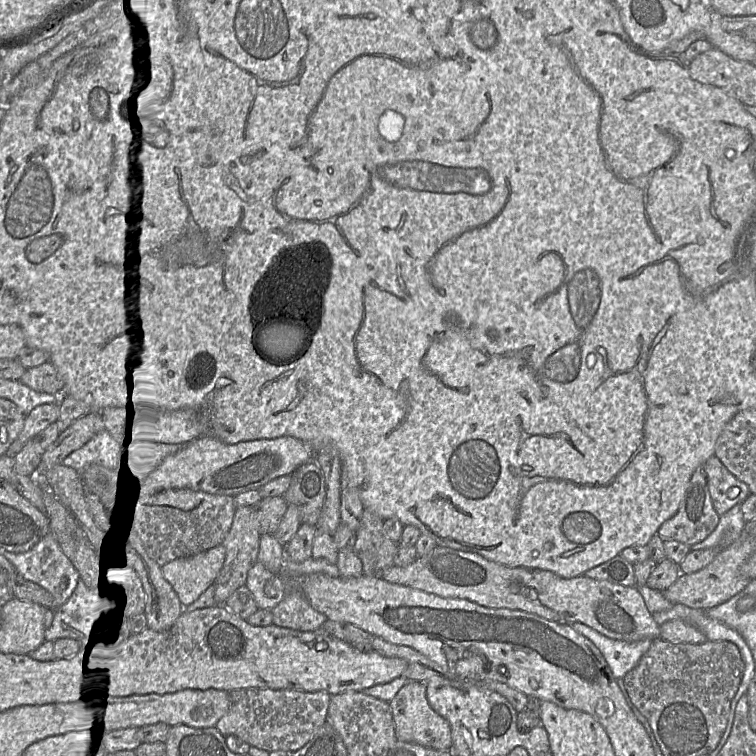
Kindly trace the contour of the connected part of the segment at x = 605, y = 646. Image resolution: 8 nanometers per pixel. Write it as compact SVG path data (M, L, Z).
M569 623L575 632L590 640L601 652L616 679L632 670L648 651L652 640L625 642L608 638L591 627L581 623Z

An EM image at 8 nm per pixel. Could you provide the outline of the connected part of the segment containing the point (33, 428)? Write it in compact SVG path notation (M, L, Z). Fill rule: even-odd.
M51 402L36 406L27 416L18 438L10 445L6 454L10 457L20 452L24 445L34 439L59 417L59 403Z

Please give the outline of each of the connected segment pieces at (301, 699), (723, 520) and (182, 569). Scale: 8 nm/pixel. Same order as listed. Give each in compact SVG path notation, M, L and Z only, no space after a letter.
M247 688L228 691L230 705L227 713L216 723L216 728L225 737L237 736L250 746L274 751L296 751L302 748L327 721L331 695L324 691L305 692L297 690L272 690Z
M736 504L720 516L718 525L707 538L690 546L690 549L699 550L717 546L727 548L740 537L745 523L741 504Z
M219 545L189 557L176 559L161 567L161 572L185 608L216 581L224 560L225 549Z

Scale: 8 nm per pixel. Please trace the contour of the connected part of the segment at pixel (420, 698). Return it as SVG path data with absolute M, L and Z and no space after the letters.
M410 681L389 702L398 741L421 745L426 748L449 751L452 748L449 722L435 712L426 698L426 684Z

